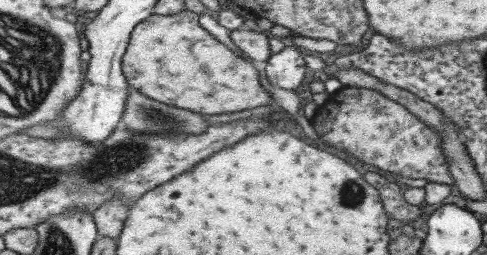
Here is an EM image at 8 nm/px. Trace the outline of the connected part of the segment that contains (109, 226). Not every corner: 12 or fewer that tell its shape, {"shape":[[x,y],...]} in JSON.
{"shape":[[112,200],[94,213],[99,237],[124,229],[128,200]]}

